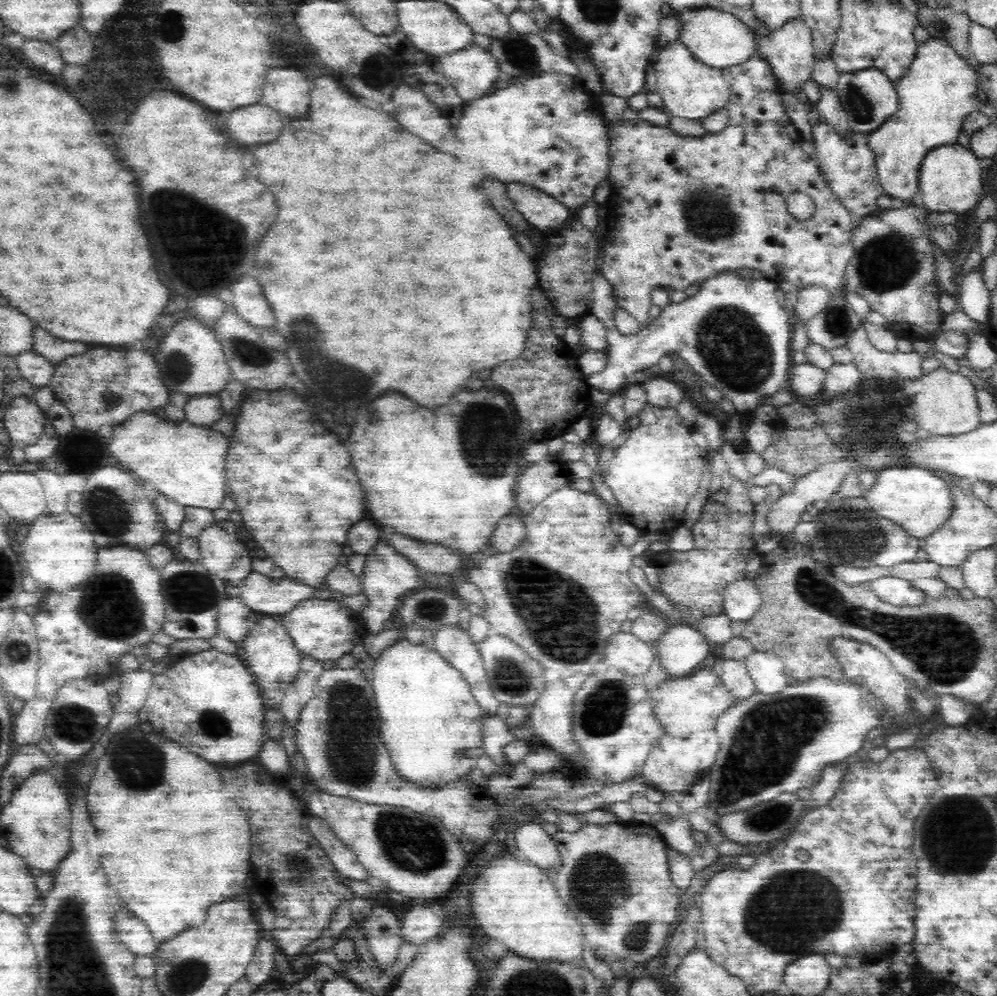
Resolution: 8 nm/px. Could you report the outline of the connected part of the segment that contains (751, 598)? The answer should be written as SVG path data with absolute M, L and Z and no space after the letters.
M755 578L730 580L724 585L724 610L733 620L752 618L763 605L764 595Z

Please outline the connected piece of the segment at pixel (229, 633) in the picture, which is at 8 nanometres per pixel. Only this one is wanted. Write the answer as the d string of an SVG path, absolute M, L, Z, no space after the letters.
M227 596L216 607L215 635L228 638L238 646L252 625L252 621L248 620L250 609L240 601L238 596Z

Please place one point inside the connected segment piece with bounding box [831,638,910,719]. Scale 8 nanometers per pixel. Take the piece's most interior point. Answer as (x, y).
(860, 661)

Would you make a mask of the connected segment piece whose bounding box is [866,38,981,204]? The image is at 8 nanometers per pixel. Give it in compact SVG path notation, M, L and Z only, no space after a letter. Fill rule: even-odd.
M930 38L928 43L920 43L916 58L908 72L897 80L899 92L899 109L892 113L879 126L866 132L866 148L872 154L872 176L882 195L900 200L904 204L918 202L920 197L920 169L927 154L943 144L956 142L961 126L962 116L968 110L979 108L980 92L976 88L976 79L968 67L948 46Z

